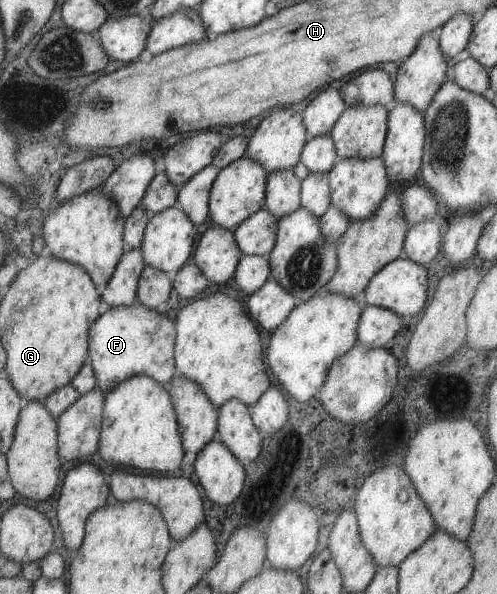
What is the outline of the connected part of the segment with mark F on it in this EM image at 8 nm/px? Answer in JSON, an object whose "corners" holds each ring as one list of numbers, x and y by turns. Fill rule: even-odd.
{"corners":[[140,301,130,306,108,307,90,325,89,330,89,363,93,366,97,386,103,392,116,388,123,380,132,379,136,375,148,375,152,379,166,385,177,373,175,367,175,342,177,330,175,321,170,320,163,309,151,309]]}

